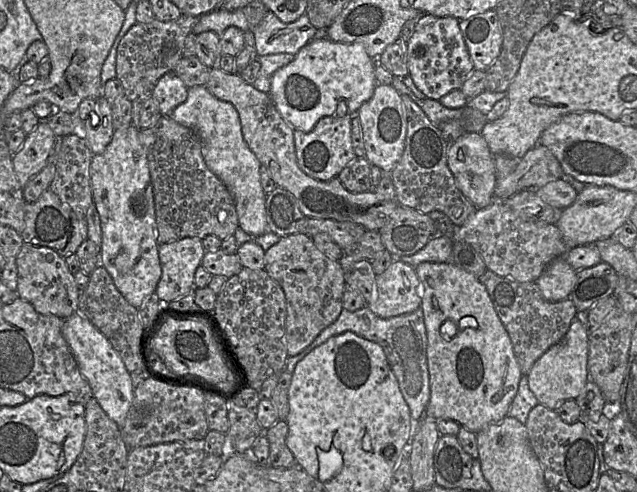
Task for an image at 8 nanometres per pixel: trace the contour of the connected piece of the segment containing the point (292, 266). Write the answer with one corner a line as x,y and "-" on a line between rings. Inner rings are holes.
297,233
283,236
265,251
264,269
283,289
286,298
286,347
288,356
307,348
339,317
346,287
340,262
332,260
314,244
312,237

